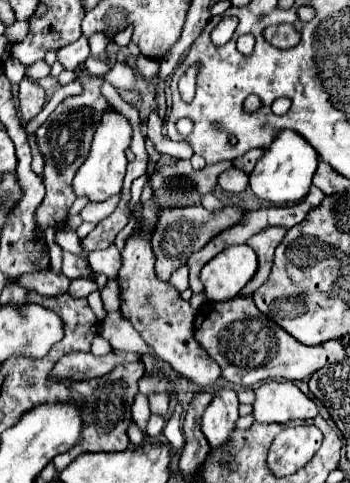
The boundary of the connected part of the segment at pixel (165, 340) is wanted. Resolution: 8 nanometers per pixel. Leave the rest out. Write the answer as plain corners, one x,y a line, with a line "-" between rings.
141,229
137,235
129,237
125,243
125,249
121,251
123,267
119,271
119,287
121,287
121,315
139,331
139,335
155,349
157,357
171,365
171,369
195,383
201,389
213,387
215,381
221,377
221,371
215,361
199,347
199,343
193,339
193,319
195,311
189,301
181,297
181,293
171,287
169,283
163,283
155,275
155,251
151,247
151,231

